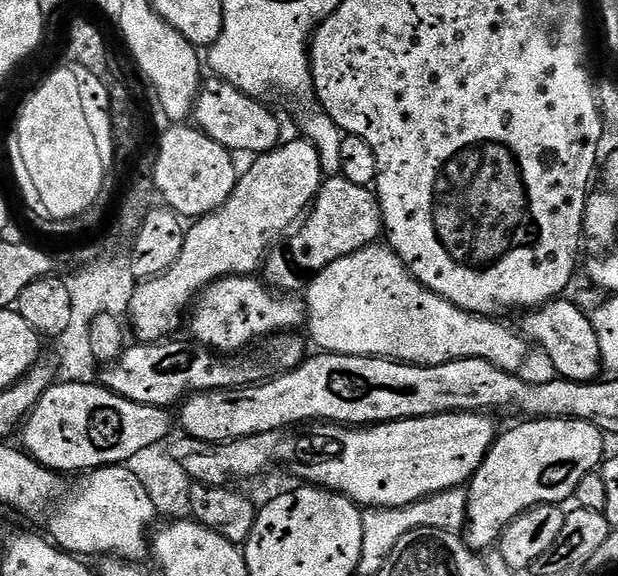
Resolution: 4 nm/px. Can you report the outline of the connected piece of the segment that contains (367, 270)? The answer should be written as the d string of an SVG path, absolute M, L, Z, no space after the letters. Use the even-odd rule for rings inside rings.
M387 245L364 247L334 261L313 277L306 288L307 295L307 334L310 339L312 334L319 350L329 355L372 355L375 359L395 359L397 363L412 363L416 367L433 367L459 359L481 359L513 373L519 372L519 367L528 359L530 343L519 330L511 331L486 315L472 315L426 289Z

